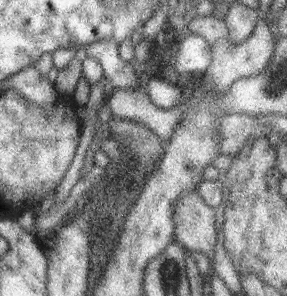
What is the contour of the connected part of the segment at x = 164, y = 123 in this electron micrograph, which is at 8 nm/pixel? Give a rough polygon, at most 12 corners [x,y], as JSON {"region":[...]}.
{"region":[[141,87],[113,88],[101,101],[112,119],[152,131],[162,143],[190,108],[159,109]]}

